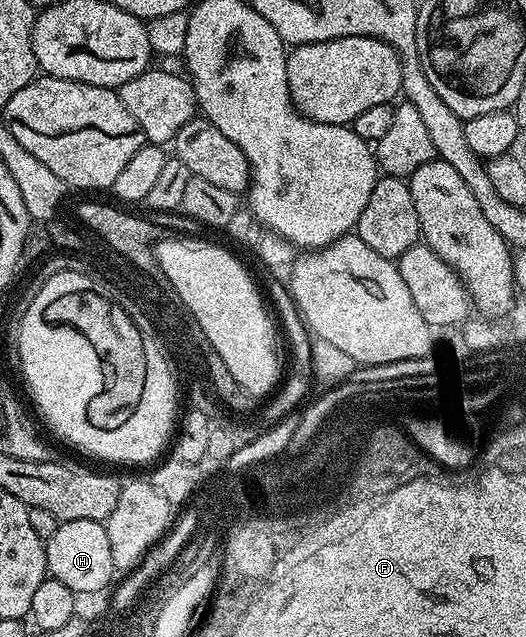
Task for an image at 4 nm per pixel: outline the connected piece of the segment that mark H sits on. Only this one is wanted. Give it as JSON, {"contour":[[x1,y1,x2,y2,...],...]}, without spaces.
{"contour":[[66,521,61,523,58,529,54,529,54,537,46,541,44,549,48,562,48,575,51,578,62,581,66,589,75,591,77,596,92,595,100,591,114,576,114,568,111,561,110,544,107,537,107,529,101,521]]}

